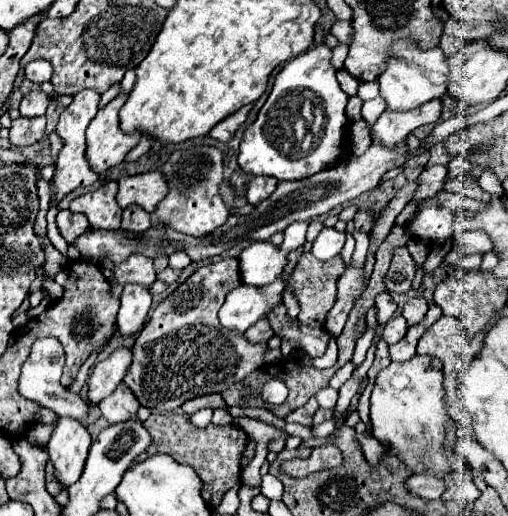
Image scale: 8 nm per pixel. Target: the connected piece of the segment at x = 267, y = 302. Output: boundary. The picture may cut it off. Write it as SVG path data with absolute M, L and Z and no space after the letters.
M281 277L265 287L239 285L227 295L223 307L219 309L219 321L229 331L245 333L253 323L259 321L259 317L267 315L271 309L281 305L281 293Z

